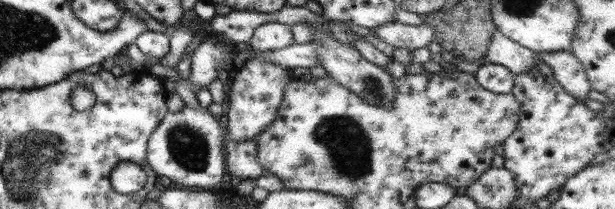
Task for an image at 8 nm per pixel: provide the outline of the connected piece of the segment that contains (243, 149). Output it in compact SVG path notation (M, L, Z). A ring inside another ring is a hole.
M224 138L223 152L226 174L229 177L255 180L266 174L263 167L257 163L257 145L255 141L233 143Z

